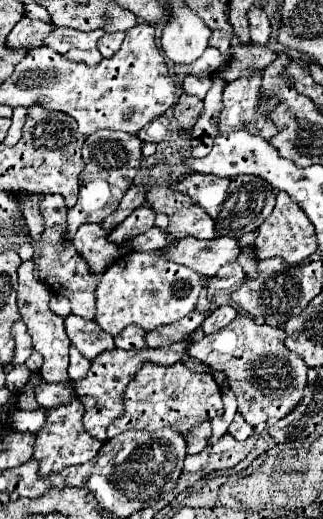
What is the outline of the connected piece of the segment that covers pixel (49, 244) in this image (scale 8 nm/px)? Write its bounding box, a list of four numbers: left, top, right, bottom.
[37,193,101,319]

